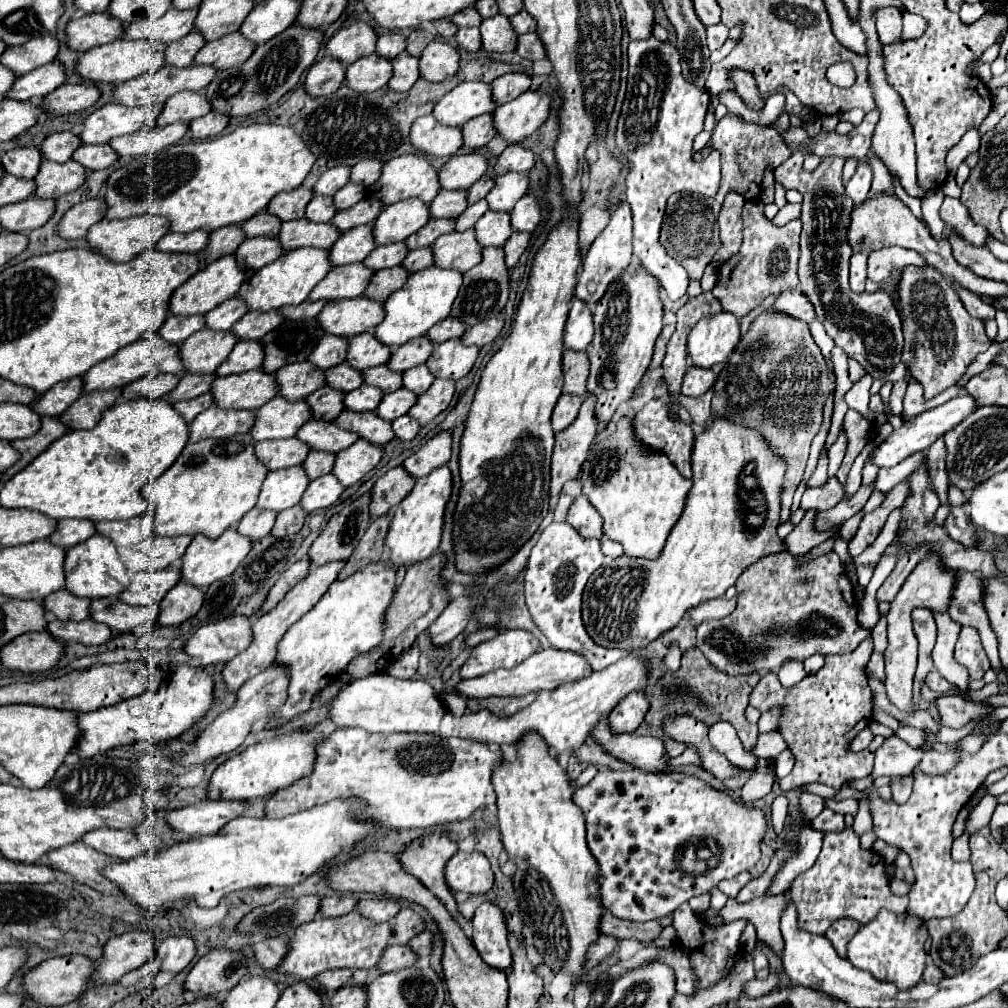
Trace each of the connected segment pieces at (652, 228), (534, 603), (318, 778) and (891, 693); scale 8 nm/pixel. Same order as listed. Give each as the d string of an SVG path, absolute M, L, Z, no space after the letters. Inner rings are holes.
M654 36L632 40L628 46L628 62L628 90L616 128L616 146L630 164L626 174L626 200L634 214L634 256L638 256L642 266L660 280L668 298L678 300L686 294L688 274L672 256L668 256L666 248L660 246L660 228L670 194L688 191L706 198L714 197L718 192L720 153L714 150L704 160L692 160L692 140L702 132L710 94L688 84L680 76L678 48L668 40L660 42Z
M566 522L562 524L550 524L540 534L536 546L532 548L532 554L528 558L528 570L526 570L526 604L530 610L530 616L538 630L548 638L552 648L560 650L572 650L578 654L584 654L588 658L588 664L592 670L602 670L616 660L624 658L624 650L608 650L604 646L598 646L586 632L582 616L580 616L580 604L582 604L582 592L590 578L590 574L602 564L604 554L600 552L600 540L598 538L580 538L580 534L570 528Z
M366 730L332 732L322 746L312 776L300 778L288 788L278 790L266 804L268 818L282 818L294 812L326 804L334 798L360 796L368 802L372 816L378 824L392 828L428 828L434 824L448 824L470 818L476 810L496 804L492 788L492 774L502 764L502 750L490 750L480 742L464 742L462 738L432 738L432 734L368 734Z
M928 550L924 554L924 558L918 562L918 566L912 570L912 574L906 578L904 586L900 588L900 592L896 594L896 598L890 604L888 610L888 648L884 652L884 660L886 660L886 692L888 698L894 706L898 706L898 710L910 712L914 714L914 700L912 700L912 680L914 680L914 672L916 672L916 658L918 658L918 642L914 638L912 632L912 610L914 606L921 606L931 609L939 613L948 613L950 610L950 600L952 600L952 592L956 588L956 572L948 570L940 558L940 554L936 554L934 550Z

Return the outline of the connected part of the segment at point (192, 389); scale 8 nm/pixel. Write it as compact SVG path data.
M184 374L178 382L178 386L172 390L172 394L166 394L164 400L168 404L180 402L180 400L188 400L194 396L200 396L202 392L210 390L210 382L216 378L216 374L208 374L208 376L192 376L192 374Z

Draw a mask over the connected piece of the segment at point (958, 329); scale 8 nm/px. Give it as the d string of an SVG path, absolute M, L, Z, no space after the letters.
M906 266L906 268L902 268L900 280L898 280L896 288L894 288L894 304L902 312L902 320L904 320L902 322L902 330L904 330L906 344L904 344L904 350L902 350L902 362L908 366L910 374L924 386L924 398L926 400L938 396L948 386L956 384L966 374L966 370L972 364L972 360L980 352L988 350L988 346L992 344L990 338L986 336L984 322L972 318L966 312L960 296L952 288L952 284L932 266L924 266L924 268Z

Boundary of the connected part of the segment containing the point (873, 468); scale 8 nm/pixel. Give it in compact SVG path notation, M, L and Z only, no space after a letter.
M870 456L866 459L864 467L862 469L862 484L872 483L878 474L879 468L870 461Z

